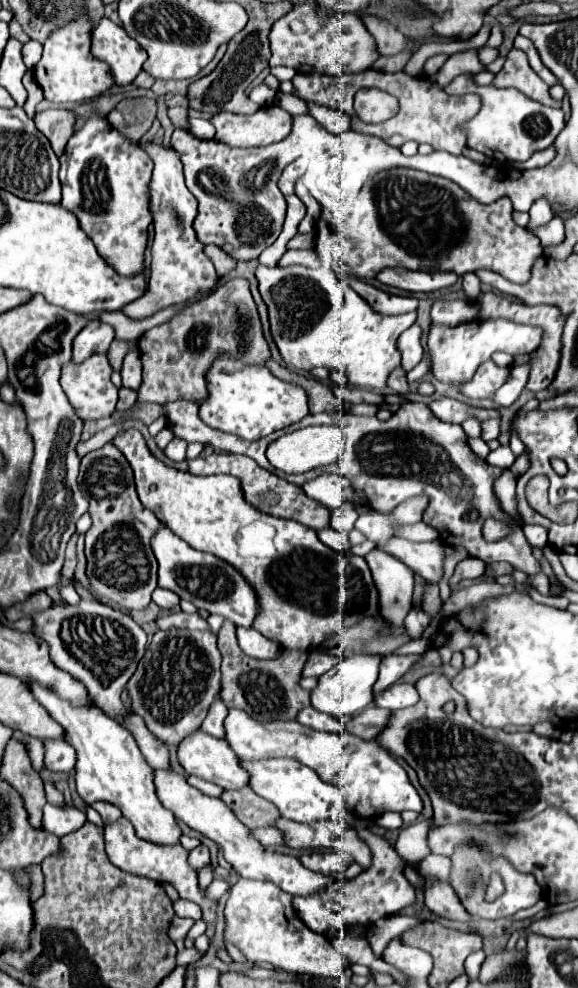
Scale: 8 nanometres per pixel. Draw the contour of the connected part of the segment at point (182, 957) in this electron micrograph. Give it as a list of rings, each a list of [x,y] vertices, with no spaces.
[[[186,948],[186,950],[182,950],[182,952],[176,956],[176,962],[182,964],[182,966],[186,966],[186,964],[196,962],[196,960],[200,960],[200,958],[202,958],[202,954],[200,954],[196,948]]]

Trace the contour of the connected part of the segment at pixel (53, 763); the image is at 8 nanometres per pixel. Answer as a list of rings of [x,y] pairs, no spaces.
[[[48,740],[46,746],[46,768],[52,772],[72,772],[76,766],[76,752],[62,740]]]

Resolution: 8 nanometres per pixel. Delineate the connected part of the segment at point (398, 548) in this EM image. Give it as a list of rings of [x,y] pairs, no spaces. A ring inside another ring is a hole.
[[[392,538],[388,544],[382,546],[382,550],[402,560],[426,582],[440,584],[444,576],[444,546],[440,540],[408,542],[404,538]]]

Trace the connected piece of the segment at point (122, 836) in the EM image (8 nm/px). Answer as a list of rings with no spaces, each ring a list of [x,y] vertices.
[[[120,818],[118,822],[114,824],[108,824],[104,828],[104,834],[106,834],[106,852],[108,852],[108,858],[112,864],[116,864],[120,870],[124,872],[130,872],[130,874],[138,874],[138,876],[144,876],[144,878],[152,878],[156,882],[170,882],[180,898],[186,898],[186,900],[192,900],[196,904],[200,904],[204,916],[206,916],[206,922],[208,922],[208,934],[202,934],[196,938],[194,946],[200,950],[200,952],[206,952],[208,950],[208,944],[210,944],[210,938],[208,936],[214,936],[214,918],[216,918],[216,902],[212,900],[206,900],[204,898],[204,890],[198,888],[198,878],[196,874],[190,874],[190,866],[186,862],[186,856],[188,856],[188,850],[184,850],[182,846],[156,846],[152,842],[144,842],[140,840],[136,834],[134,834],[134,828],[132,824],[126,820],[126,818]]]

